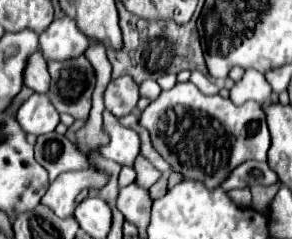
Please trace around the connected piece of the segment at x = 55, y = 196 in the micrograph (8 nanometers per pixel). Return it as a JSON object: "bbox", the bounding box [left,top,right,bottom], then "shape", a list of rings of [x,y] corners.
{"bbox":[41,166,107,218],"shape":[[[95,166],[83,172],[65,172],[49,186],[41,204],[49,206],[59,218],[69,218],[73,216],[77,194],[83,188],[101,188],[105,182],[107,174],[99,172]]]}

